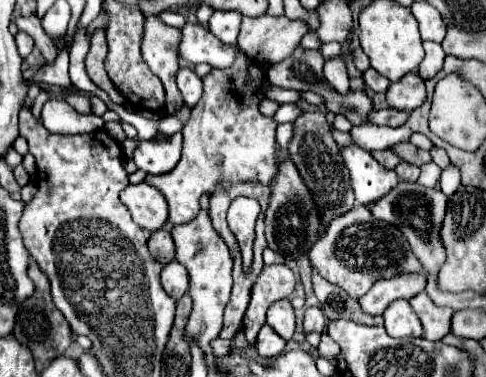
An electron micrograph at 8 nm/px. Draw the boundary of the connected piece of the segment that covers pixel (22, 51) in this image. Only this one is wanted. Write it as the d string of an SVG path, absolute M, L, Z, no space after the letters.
M18 32L16 34L16 48L18 48L18 54L22 58L26 58L32 52L32 48L34 48L34 40L26 32Z

